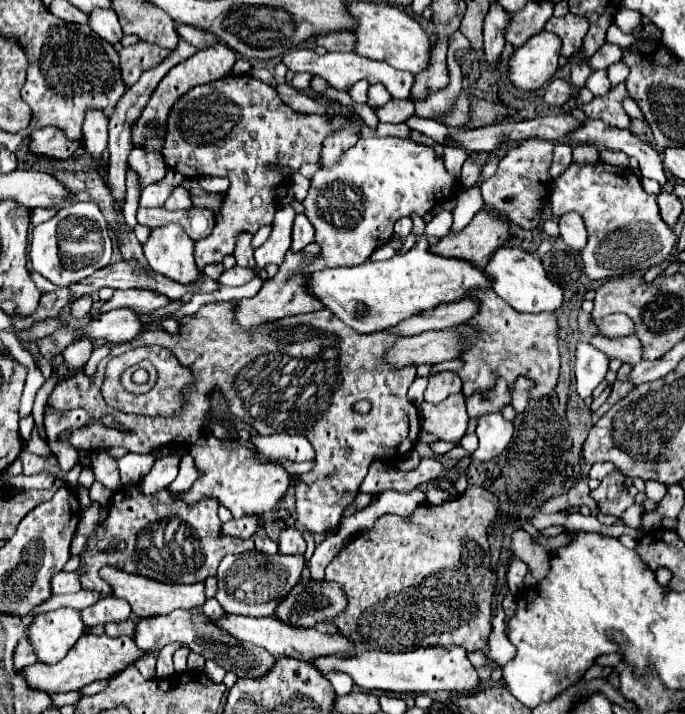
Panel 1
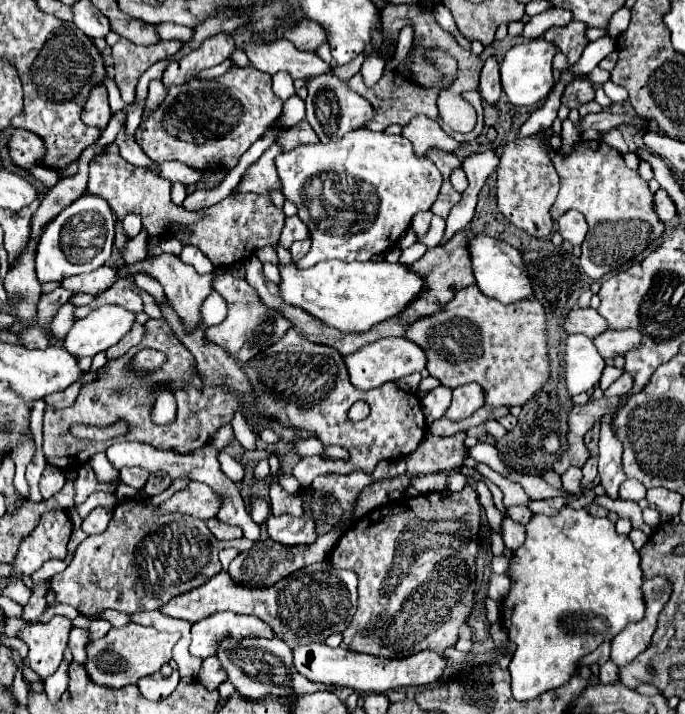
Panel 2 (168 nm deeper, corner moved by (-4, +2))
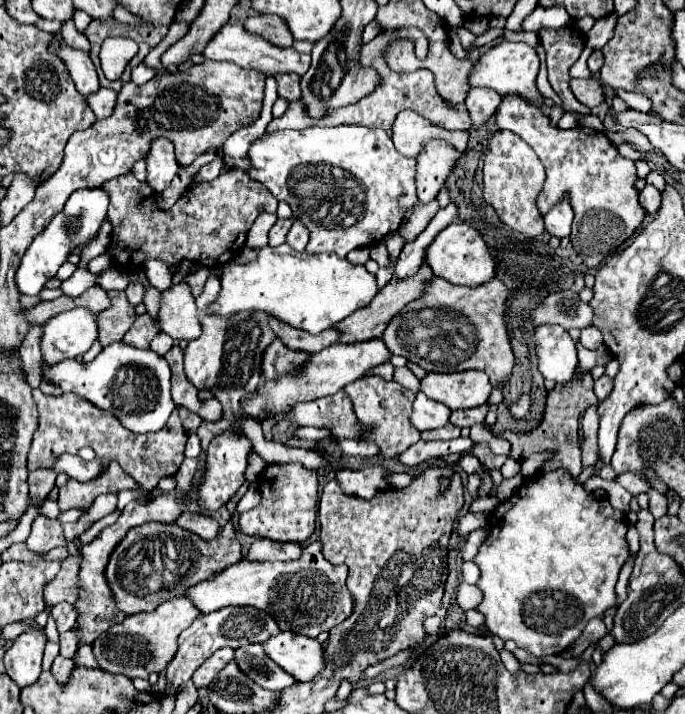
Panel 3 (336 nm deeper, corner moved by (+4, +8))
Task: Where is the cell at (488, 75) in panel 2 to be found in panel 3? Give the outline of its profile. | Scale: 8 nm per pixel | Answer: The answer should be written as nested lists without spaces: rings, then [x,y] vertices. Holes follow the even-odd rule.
[[[470,88],[466,98],[466,110],[472,120],[472,128],[480,128],[490,120],[500,104],[500,94],[490,88]]]

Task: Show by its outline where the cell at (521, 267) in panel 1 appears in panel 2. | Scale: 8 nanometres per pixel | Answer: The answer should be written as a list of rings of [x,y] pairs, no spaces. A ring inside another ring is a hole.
[[[478,234],[470,240],[470,258],[472,258],[472,268],[476,276],[478,288],[490,296],[500,300],[502,304],[514,304],[516,300],[528,300],[534,296],[532,280],[528,276],[528,268],[522,260],[522,252],[512,248],[510,244]]]

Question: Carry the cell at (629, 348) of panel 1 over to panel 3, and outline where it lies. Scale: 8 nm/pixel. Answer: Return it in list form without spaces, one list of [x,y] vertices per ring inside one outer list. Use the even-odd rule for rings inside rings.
[[[596,326],[582,328],[580,330],[580,344],[588,350],[596,350],[602,346],[602,334],[596,330]]]

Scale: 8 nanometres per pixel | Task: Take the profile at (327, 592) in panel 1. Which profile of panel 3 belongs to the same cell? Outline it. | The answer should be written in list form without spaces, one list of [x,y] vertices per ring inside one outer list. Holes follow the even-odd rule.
[[[320,542],[308,544],[302,558],[294,562],[242,560],[240,564],[216,574],[212,580],[204,580],[190,588],[186,594],[204,614],[220,610],[222,606],[254,606],[258,610],[270,608],[280,630],[316,638],[320,632],[332,630],[336,624],[344,622],[354,608],[354,598],[346,588],[348,568],[344,564],[334,566],[326,562],[320,548]]]

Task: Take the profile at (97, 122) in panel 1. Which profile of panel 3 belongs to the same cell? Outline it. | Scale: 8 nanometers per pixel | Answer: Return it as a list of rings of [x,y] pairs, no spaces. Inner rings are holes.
[[[54,34],[52,42],[50,42],[50,52],[52,54],[58,54],[58,58],[62,58],[62,62],[66,62],[68,74],[72,76],[76,88],[84,96],[92,94],[92,92],[96,92],[100,88],[98,76],[96,76],[96,70],[94,70],[94,64],[90,60],[88,52],[68,46],[64,42],[64,38],[58,36],[58,34]]]

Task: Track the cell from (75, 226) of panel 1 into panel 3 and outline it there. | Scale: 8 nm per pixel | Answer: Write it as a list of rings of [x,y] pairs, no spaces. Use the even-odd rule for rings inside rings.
[[[84,188],[84,190],[76,190],[70,200],[66,202],[64,210],[60,214],[56,214],[50,224],[46,226],[46,230],[36,236],[36,240],[32,242],[32,246],[26,250],[26,254],[20,260],[20,266],[16,270],[16,288],[20,294],[28,294],[28,296],[36,296],[40,294],[40,290],[44,288],[44,284],[56,276],[58,268],[66,262],[68,254],[76,248],[76,240],[92,240],[106,216],[106,208],[108,208],[108,194],[104,188]]]

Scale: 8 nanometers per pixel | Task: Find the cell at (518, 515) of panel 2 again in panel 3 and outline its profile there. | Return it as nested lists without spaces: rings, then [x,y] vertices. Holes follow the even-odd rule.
[[[492,494],[492,496],[486,496],[486,498],[474,500],[472,506],[470,506],[470,512],[486,512],[486,514],[490,514],[498,504],[500,504],[500,500]]]

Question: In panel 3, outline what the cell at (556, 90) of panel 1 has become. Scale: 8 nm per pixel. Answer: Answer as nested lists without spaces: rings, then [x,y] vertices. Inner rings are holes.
[[[586,78],[586,80],[570,80],[570,88],[576,96],[578,102],[586,104],[588,108],[600,106],[604,102],[604,90],[602,84],[596,78]]]

